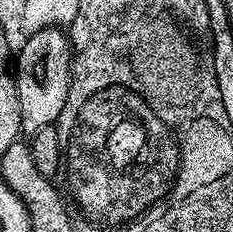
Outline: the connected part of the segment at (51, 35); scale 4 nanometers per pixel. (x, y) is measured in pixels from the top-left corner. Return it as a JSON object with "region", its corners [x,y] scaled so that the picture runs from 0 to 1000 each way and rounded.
{"region":[[[262,121],[176,125],[107,164],[94,216],[69,228],[69,345],[86,409],[94,573],[137,582],[189,547],[236,534],[275,478],[300,362],[318,336],[309,293],[309,181]]]}

